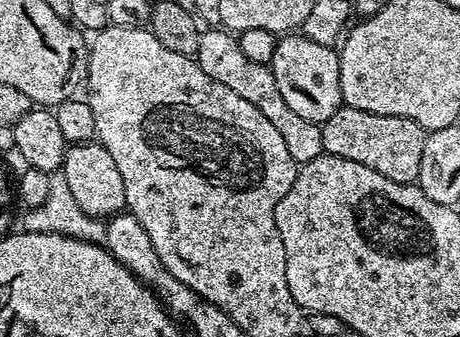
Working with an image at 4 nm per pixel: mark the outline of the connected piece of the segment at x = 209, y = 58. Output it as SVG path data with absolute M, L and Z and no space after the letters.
M204 27L199 34L197 54L193 59L201 66L201 70L205 70L205 74L209 74L213 82L229 86L229 90L234 90L240 98L245 98L245 102L257 106L257 110L261 110L261 114L265 114L265 118L273 122L273 127L281 133L281 139L285 141L296 166L308 164L313 162L313 158L324 155L320 125L309 122L309 118L301 118L293 110L289 110L285 98L281 98L281 90L277 90L277 78L273 78L270 67L245 58L238 39L222 27L214 27Z

